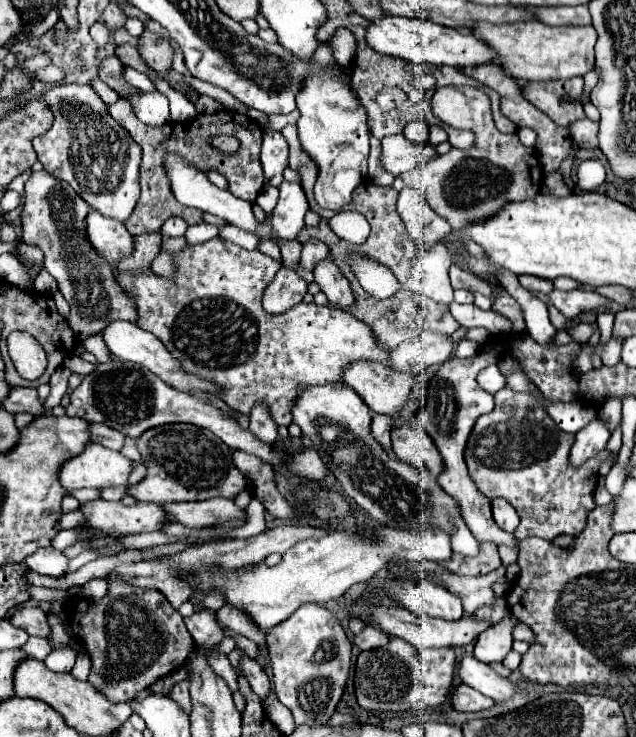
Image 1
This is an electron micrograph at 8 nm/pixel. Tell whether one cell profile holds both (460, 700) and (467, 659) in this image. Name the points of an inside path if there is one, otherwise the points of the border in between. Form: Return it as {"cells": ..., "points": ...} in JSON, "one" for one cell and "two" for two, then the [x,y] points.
{"cells":"two","points":[[458,682],[464,683],[466,686],[470,686],[470,688],[475,688],[478,692],[495,700],[495,702]]}

